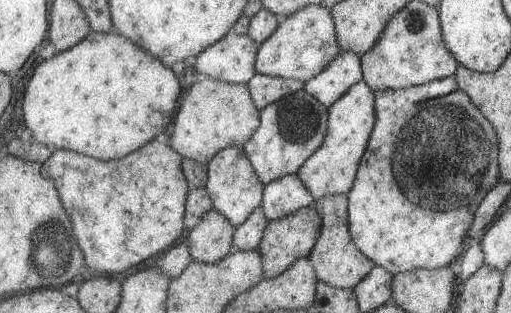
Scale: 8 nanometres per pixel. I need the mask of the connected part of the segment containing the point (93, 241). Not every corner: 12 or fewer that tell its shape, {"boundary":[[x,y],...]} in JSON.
{"boundary":[[54,149],[90,271],[124,275],[184,235],[183,158]]}

